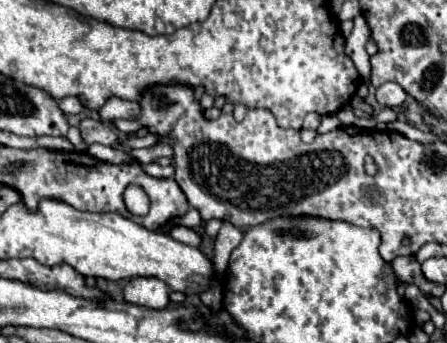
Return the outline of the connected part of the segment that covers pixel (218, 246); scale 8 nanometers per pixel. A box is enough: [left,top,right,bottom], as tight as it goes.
[213,222,243,274]

